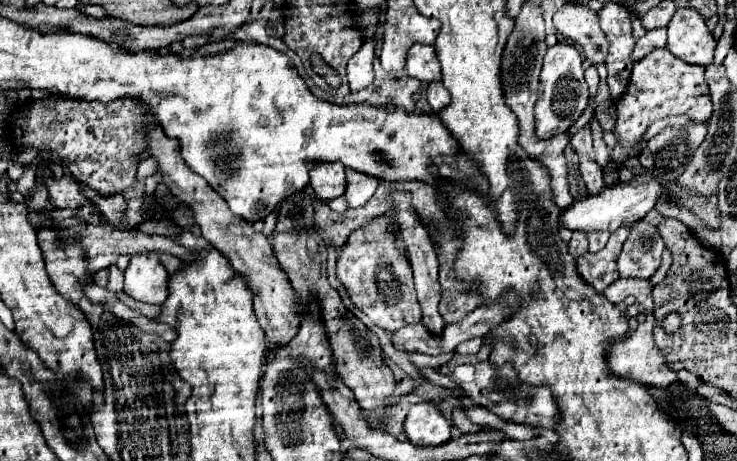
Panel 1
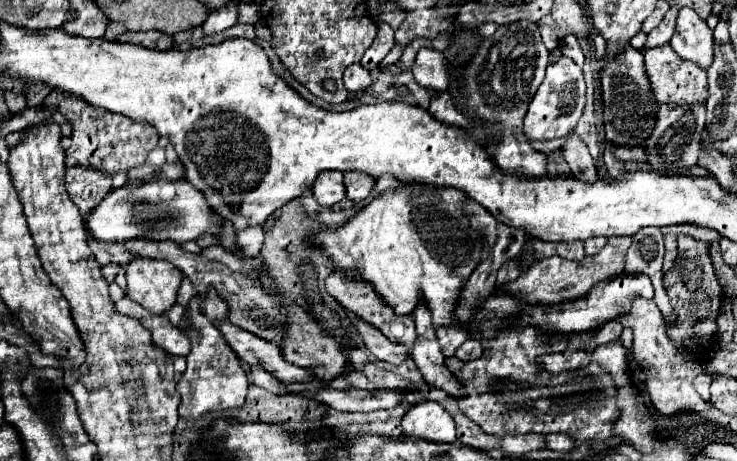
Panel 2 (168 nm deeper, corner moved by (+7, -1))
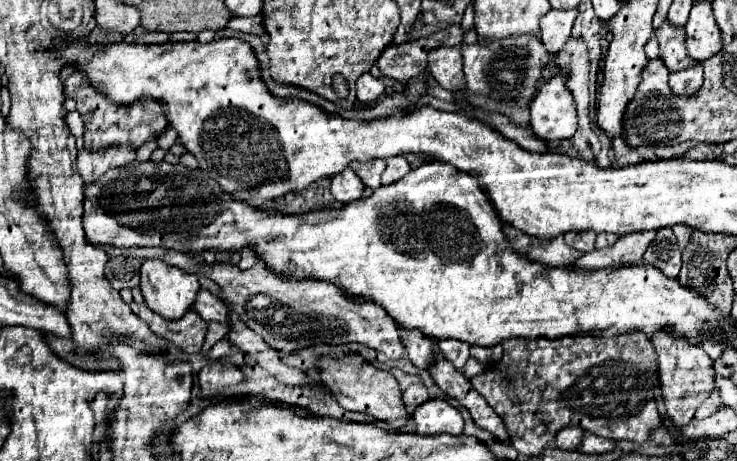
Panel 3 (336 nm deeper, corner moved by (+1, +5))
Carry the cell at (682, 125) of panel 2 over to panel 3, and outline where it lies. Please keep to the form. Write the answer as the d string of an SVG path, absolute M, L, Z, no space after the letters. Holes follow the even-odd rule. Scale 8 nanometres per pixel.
M697 64L695 68L687 68L669 76L669 86L675 96L695 96L695 92L703 86L703 66Z

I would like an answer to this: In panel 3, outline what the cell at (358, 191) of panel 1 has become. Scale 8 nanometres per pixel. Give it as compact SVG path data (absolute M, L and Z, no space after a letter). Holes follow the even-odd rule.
M371 160L369 164L351 164L351 168L357 172L361 182L371 190L377 190L381 186L379 180L385 170L385 160Z

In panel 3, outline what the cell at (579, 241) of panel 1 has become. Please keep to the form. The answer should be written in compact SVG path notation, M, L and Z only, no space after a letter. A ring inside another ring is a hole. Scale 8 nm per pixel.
M569 232L565 238L565 244L579 250L579 252L591 252L595 250L595 232L585 232L583 236L575 236L575 232Z

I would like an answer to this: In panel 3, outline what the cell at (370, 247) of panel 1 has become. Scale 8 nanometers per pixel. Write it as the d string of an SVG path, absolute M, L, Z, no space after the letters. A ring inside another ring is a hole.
M399 326L399 336L403 346L407 346L407 354L417 368L427 368L433 360L433 340L427 340L419 330L405 330Z

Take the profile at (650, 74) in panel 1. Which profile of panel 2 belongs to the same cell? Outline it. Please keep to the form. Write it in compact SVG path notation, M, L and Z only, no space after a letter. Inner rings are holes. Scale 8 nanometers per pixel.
M669 44L645 50L645 70L651 80L651 88L657 96L659 104L679 104L679 106L691 106L691 104L701 104L707 98L707 74L701 66L687 62L679 58Z

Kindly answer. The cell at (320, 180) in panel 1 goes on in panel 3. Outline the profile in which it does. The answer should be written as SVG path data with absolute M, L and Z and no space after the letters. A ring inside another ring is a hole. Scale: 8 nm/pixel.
M345 168L343 172L335 174L331 178L331 186L329 186L333 198L343 204L359 200L363 194L363 188L365 188L365 184L357 178L357 174L351 168Z

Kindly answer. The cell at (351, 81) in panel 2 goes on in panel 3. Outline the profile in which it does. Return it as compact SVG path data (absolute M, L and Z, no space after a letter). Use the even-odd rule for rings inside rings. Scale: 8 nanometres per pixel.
M363 72L357 78L357 100L363 102L363 104L375 102L383 94L383 90L385 90L383 82L377 80L377 78L373 78L369 72Z

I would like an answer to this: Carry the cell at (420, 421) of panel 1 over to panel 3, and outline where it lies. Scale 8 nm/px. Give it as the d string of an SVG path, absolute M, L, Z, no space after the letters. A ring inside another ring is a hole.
M433 398L423 402L413 410L413 420L417 424L417 434L453 434L463 432L463 416L447 400Z

